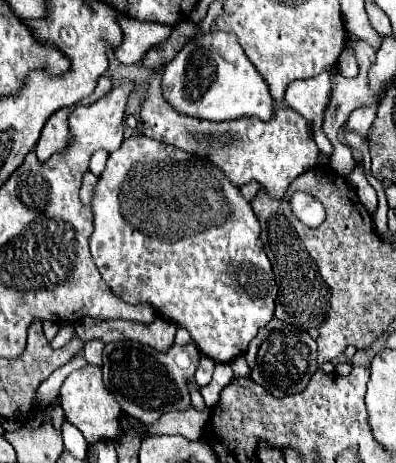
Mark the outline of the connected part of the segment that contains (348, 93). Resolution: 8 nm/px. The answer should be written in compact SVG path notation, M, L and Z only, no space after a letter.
M361 40L355 46L365 48L365 56L363 50L359 50L359 74L347 80L337 73L332 80L329 110L325 110L325 122L323 122L323 132L331 142L337 142L337 132L353 110L375 102L375 94L371 92L367 82L367 70L375 62L375 48L371 48L367 42Z

